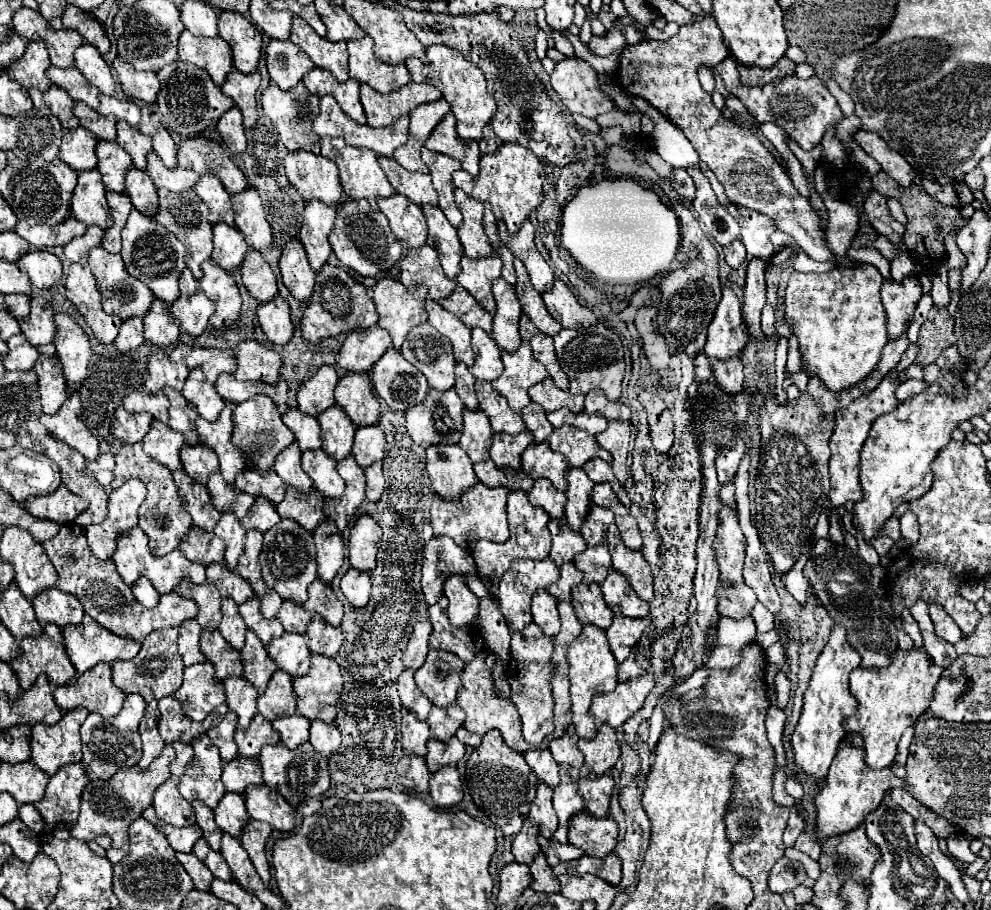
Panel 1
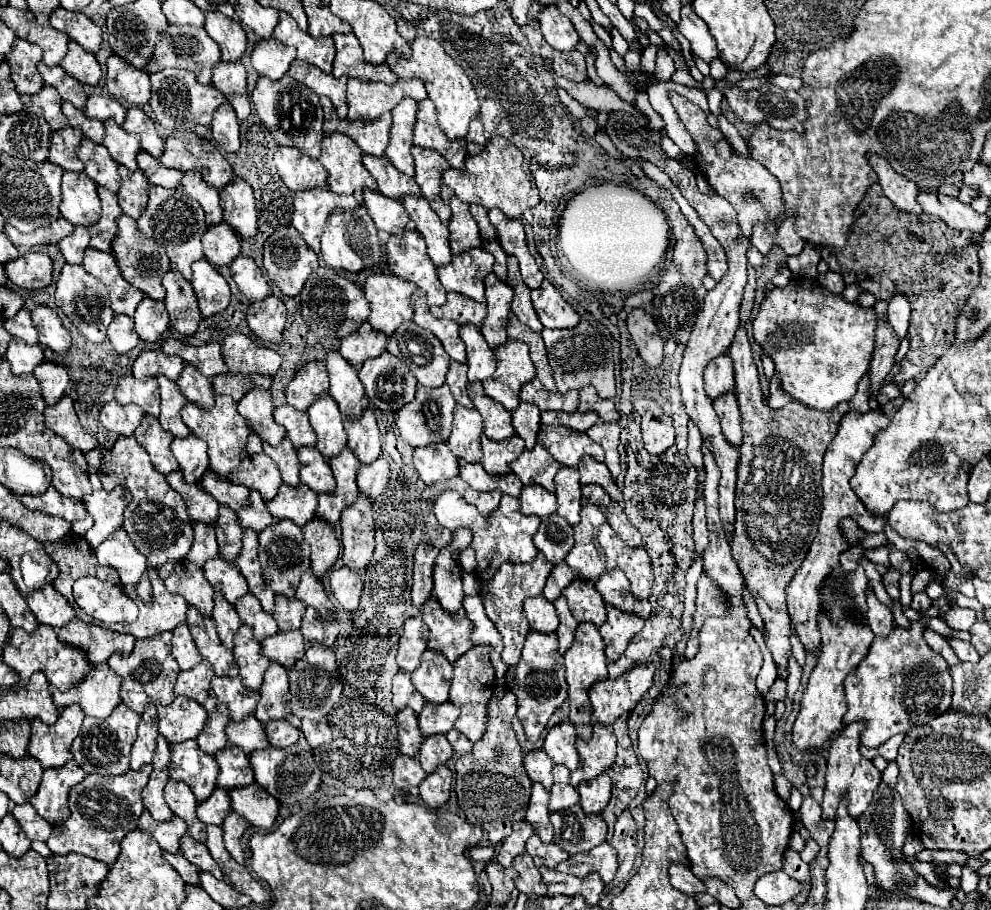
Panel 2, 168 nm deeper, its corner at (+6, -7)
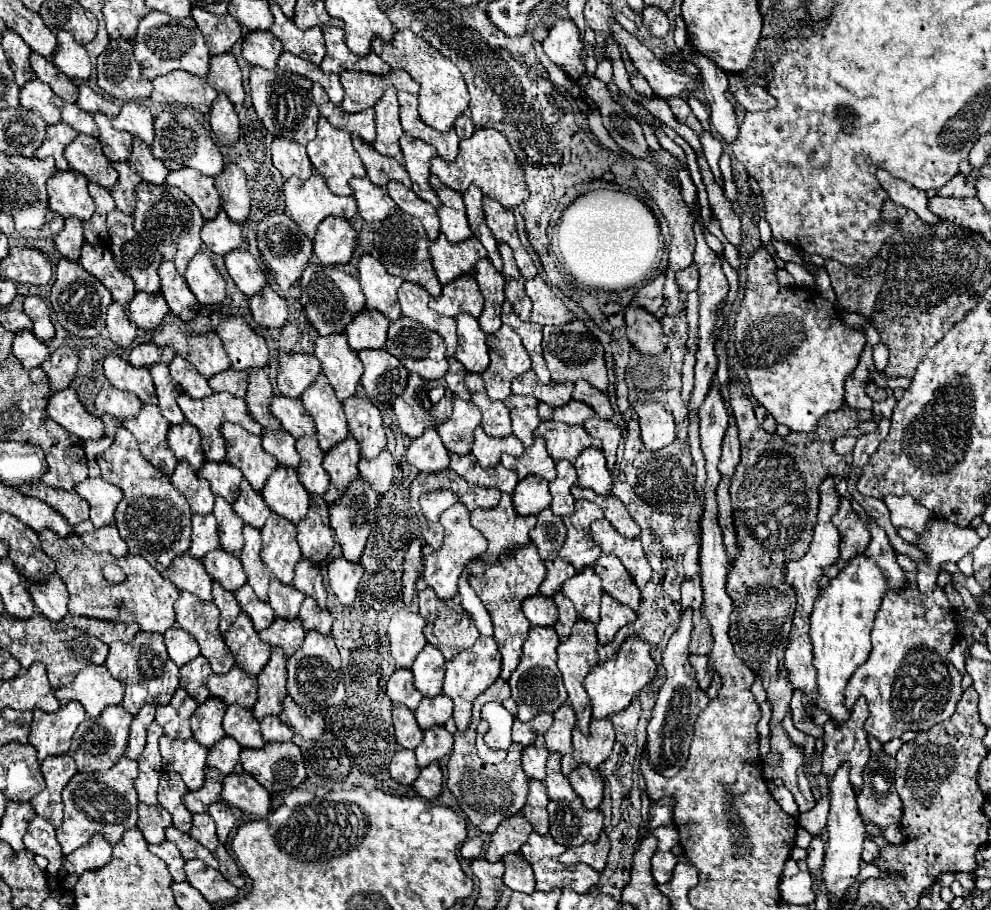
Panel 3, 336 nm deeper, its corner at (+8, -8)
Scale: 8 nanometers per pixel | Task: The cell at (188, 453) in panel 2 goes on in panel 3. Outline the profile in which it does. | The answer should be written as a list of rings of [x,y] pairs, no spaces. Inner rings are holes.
[[[184,422],[180,426],[170,426],[166,440],[176,460],[186,460],[194,470],[202,468],[204,454],[200,448],[200,434],[192,424]]]

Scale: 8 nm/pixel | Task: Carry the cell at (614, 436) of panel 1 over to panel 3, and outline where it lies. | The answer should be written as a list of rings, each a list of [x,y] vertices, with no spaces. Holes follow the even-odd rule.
[[[594,416],[594,418],[588,418],[584,422],[584,428],[592,438],[598,438],[602,442],[602,452],[608,460],[608,468],[614,470],[616,448],[618,448],[618,442],[622,438],[622,430],[618,428],[618,424],[612,420],[602,420],[602,418]]]

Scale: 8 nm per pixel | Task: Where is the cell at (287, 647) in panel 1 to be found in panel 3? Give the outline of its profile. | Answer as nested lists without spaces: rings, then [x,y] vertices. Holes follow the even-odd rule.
[[[274,620],[272,628],[260,632],[260,640],[268,642],[270,646],[278,646],[284,650],[284,656],[290,658],[304,642],[306,630],[302,628],[300,620]]]

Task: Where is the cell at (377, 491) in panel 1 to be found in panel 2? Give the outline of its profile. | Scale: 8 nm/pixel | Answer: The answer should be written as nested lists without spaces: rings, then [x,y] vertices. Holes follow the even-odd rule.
[[[382,455],[370,465],[360,465],[358,487],[360,491],[368,491],[372,499],[376,499],[384,489],[390,487],[390,467]]]

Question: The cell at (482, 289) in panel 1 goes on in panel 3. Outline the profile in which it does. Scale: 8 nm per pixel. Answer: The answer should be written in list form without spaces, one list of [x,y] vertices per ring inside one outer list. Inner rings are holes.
[[[442,234],[436,242],[430,242],[430,256],[440,284],[450,284],[460,276],[474,276],[474,266],[480,258],[486,258],[486,252],[476,238],[450,244]]]

